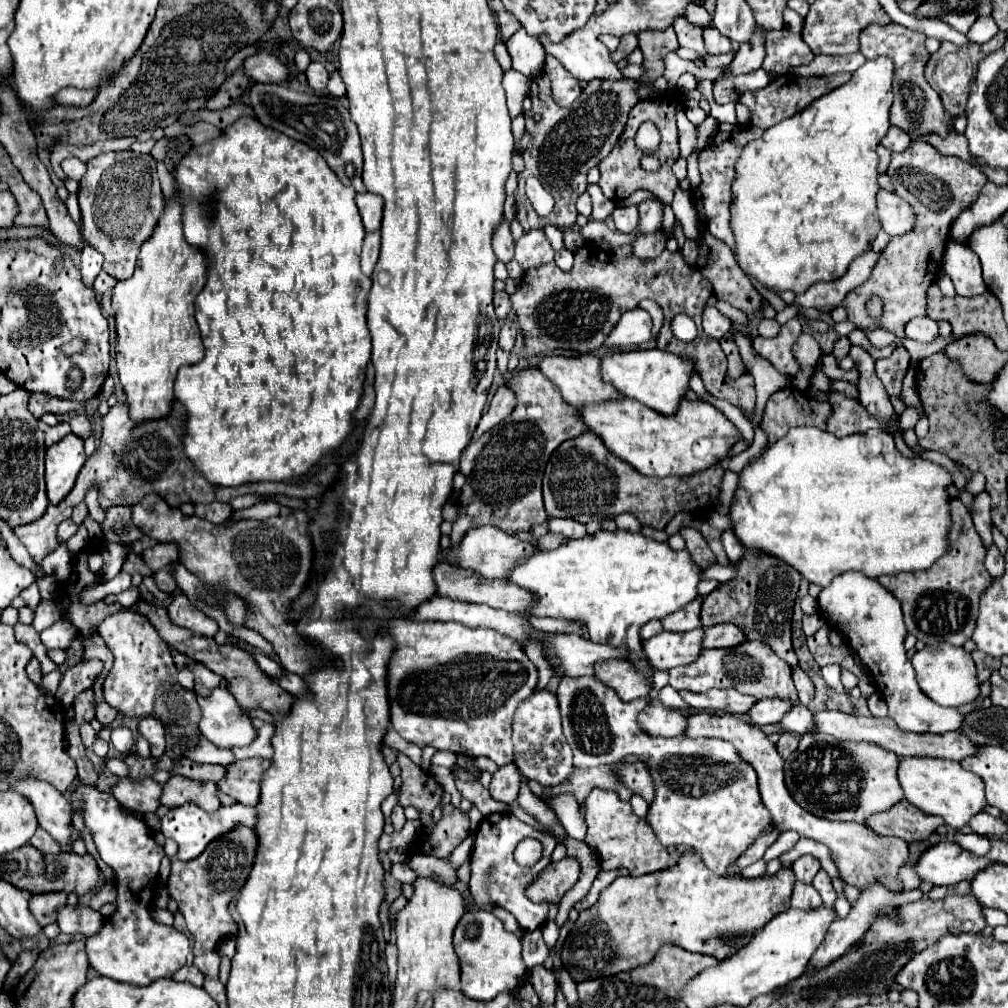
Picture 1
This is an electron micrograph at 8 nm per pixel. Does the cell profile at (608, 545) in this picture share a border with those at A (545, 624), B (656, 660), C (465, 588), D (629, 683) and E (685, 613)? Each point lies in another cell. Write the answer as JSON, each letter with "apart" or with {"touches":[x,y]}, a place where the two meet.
{"A":{"touches":[553,617]},"B":{"touches":[645,656]},"C":{"touches":[525,589]},"D":{"touches":[638,672]},"E":{"touches":[680,608]}}

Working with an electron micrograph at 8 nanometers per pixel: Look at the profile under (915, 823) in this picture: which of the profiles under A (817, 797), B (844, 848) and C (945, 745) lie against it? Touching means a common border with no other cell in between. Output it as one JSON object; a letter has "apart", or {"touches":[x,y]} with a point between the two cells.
{"A":{"touches":[883,810]},"B":{"touches":[885,835]},"C":"apart"}

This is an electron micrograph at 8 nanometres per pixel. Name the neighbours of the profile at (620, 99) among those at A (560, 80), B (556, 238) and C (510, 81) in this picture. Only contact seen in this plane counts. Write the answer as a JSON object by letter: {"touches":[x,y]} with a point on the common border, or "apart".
{"A":{"touches":[552,95]},"B":{"touches":[553,225]},"C":{"touches":[529,87]}}

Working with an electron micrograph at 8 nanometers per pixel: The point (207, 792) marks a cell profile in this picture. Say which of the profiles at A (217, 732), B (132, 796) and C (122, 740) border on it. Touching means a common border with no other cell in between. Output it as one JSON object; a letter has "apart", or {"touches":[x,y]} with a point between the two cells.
{"A":"apart","B":{"touches":[160,795]},"C":"apart"}

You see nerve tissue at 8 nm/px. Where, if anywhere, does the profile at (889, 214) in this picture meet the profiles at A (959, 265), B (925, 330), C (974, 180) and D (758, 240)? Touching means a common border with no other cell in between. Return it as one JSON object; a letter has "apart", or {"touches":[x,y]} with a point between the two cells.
{"A":"apart","B":"apart","C":{"touches":[912,212]},"D":{"touches":[876,207]}}

